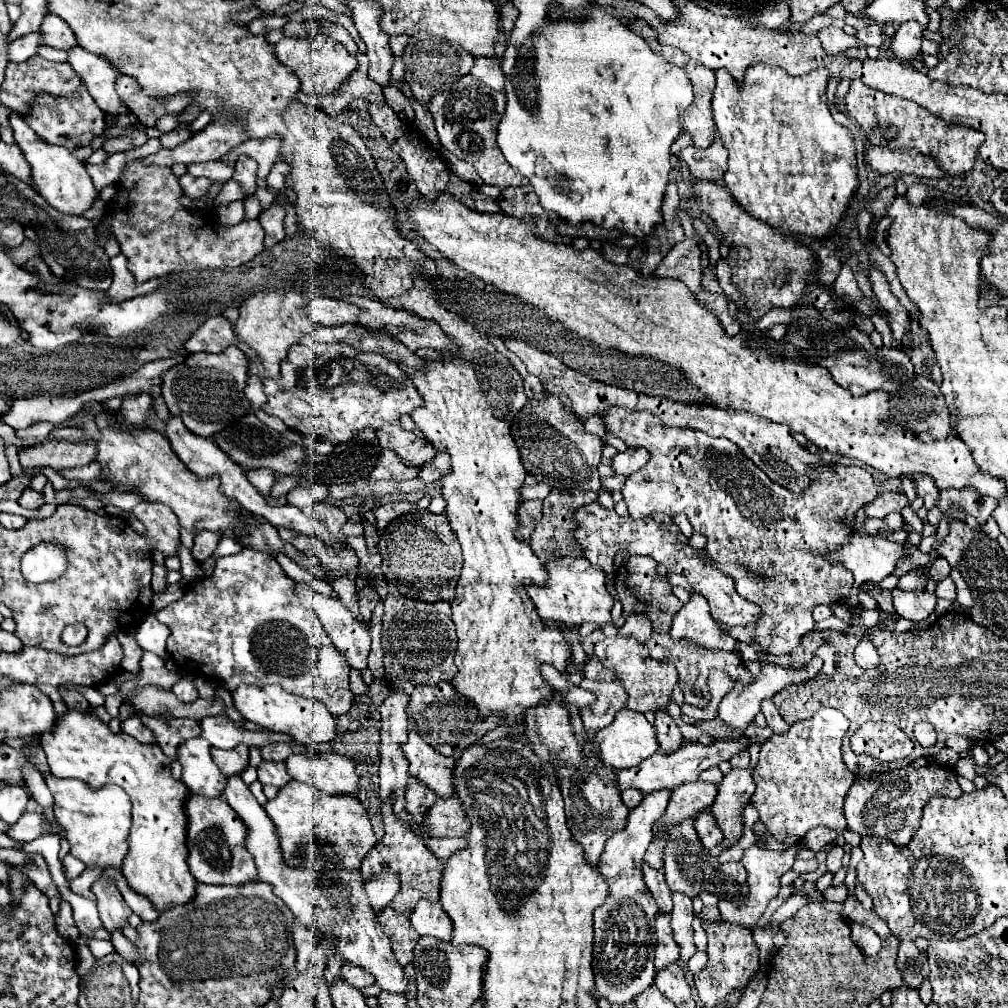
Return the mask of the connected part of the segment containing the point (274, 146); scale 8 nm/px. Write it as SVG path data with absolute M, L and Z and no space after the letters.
M264 138L264 140L246 140L240 146L236 146L234 150L230 150L226 156L222 156L220 160L224 164L234 166L238 162L238 156L248 156L252 160L258 162L258 176L260 176L260 184L266 182L266 176L270 172L270 166L280 158L278 150L280 150L280 138Z

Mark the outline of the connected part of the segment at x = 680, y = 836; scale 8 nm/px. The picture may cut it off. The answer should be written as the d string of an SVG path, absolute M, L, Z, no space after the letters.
M686 822L686 826L678 826L678 830L670 830L670 840L666 844L666 854L664 854L664 874L670 890L682 892L690 898L708 890L710 894L722 900L744 902L748 896L746 868L742 866L742 862L718 864L716 858L712 858L710 852L702 846L702 842L698 842L698 834L692 824L694 822Z

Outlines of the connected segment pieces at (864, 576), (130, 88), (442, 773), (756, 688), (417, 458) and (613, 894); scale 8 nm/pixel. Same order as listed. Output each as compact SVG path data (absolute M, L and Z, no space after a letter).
M854 532L850 536L850 542L844 544L844 546L838 546L836 550L832 552L824 552L820 554L826 562L830 564L842 564L848 572L852 572L854 576L853 587L847 597L843 599L844 604L848 606L855 606L858 604L858 594L860 592L860 586L868 580L872 582L880 582L882 578L890 576L894 572L894 562L898 562L898 558L902 556L902 546L904 544L894 544L890 540L884 540L884 538L876 538L876 536L860 536L858 532Z
M130 76L118 78L116 92L118 92L120 100L128 106L128 110L132 114L136 114L138 120L146 128L154 126L156 120L162 118L164 114L182 114L192 98L192 96L188 96L188 100L186 100L184 96L174 96L168 100L152 100L150 96L146 96L142 92L138 82L134 82L134 78L130 78Z
M414 720L408 726L408 742L402 744L402 750L410 762L408 774L420 782L424 782L436 796L452 798L454 796L454 766L456 758L446 758L438 754L432 746L428 746L416 732Z
M817 656L812 658L810 663L806 664L805 667L798 670L786 669L782 668L782 666L774 666L774 664L764 664L764 662L762 662L762 664L760 664L760 670L762 670L760 676L754 676L752 682L746 684L746 686L736 686L732 692L728 692L728 694L722 698L722 702L720 702L720 706L718 706L718 718L724 720L724 722L728 722L730 728L734 728L734 730L746 730L746 728L750 726L750 722L756 718L756 714L760 712L762 700L772 698L774 694L778 694L778 692L784 690L786 686L815 677L821 671L823 664L822 659Z
M386 424L376 432L382 448L396 452L396 456L406 466L426 466L432 464L438 450L426 438L418 438L414 432L402 430L398 424Z
M658 790L658 794L646 794L644 800L630 810L628 826L610 836L606 848L598 860L598 872L608 882L608 898L602 908L594 910L594 952L592 952L592 970L594 970L594 998L606 998L610 1004L624 1006L642 994L654 982L654 920L658 906L648 892L642 880L642 858L652 842L652 824L664 814L666 802L670 800L670 790Z

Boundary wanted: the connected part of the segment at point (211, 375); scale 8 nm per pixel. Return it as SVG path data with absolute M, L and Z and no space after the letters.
M228 346L224 352L218 352L218 354L208 354L208 352L190 354L184 364L178 364L178 366L170 368L164 374L162 394L164 394L168 410L172 414L180 416L188 430L192 430L192 432L196 432L196 434L200 434L204 438L212 438L214 432L222 430L222 426L228 426L230 422L236 422L244 414L252 412L250 402L244 396L246 380L248 380L248 358L246 358L246 354L238 346Z

